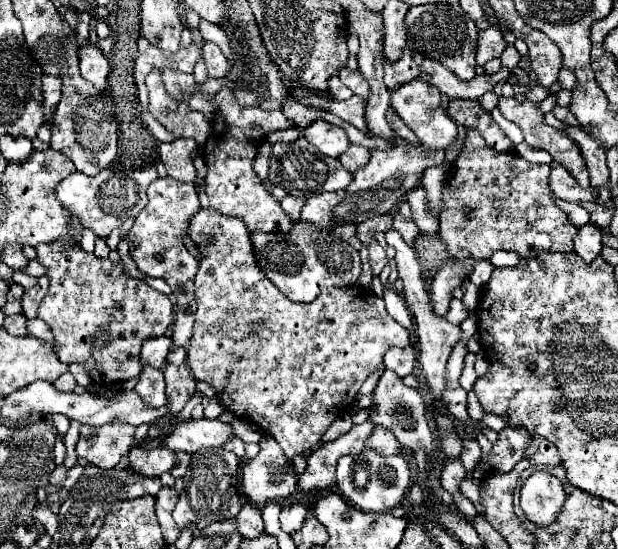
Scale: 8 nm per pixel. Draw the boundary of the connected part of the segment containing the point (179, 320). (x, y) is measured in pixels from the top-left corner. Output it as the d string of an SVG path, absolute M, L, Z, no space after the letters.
M173 177L155 179L147 187L149 203L137 215L129 237L133 245L133 259L149 277L161 277L177 297L177 317L173 327L173 345L171 347L187 347L193 335L193 317L195 317L195 295L193 295L193 277L197 273L197 259L185 247L185 233L191 217L201 209L199 197L193 183L181 183Z

